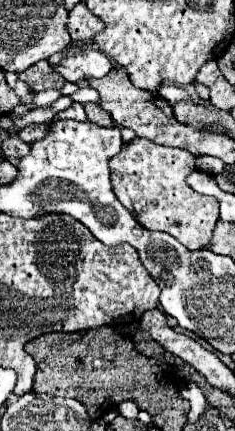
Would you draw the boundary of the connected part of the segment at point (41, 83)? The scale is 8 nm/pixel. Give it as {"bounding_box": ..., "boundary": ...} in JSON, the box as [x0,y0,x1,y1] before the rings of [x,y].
{"bounding_box":[18,60,66,92],"boundary":[[[42,60],[40,64],[32,64],[32,68],[20,72],[18,78],[22,82],[26,82],[28,88],[34,92],[50,90],[50,88],[54,88],[54,84],[62,84],[62,86],[66,84],[66,80],[62,76],[56,76],[56,72],[52,72],[52,64],[48,60]]]}

